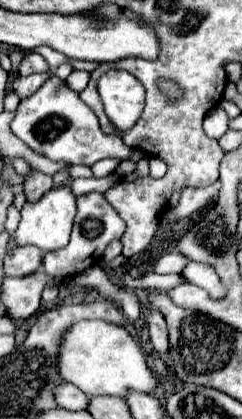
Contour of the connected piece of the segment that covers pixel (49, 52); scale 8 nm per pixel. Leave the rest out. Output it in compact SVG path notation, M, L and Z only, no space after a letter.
M38 46L38 48L36 48L36 52L44 56L44 60L46 60L46 62L48 62L48 66L50 66L50 70L56 70L58 66L68 60L64 54L56 52L56 50L48 48L48 46Z

